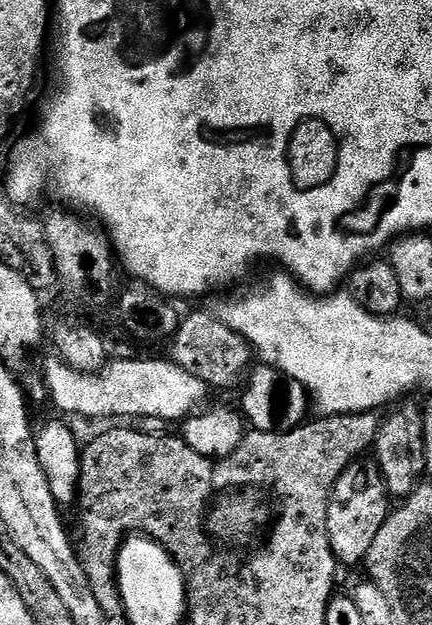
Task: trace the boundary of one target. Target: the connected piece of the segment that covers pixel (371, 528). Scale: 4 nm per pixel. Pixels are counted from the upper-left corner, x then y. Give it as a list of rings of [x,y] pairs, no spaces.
[[[376,460],[352,461],[343,475],[339,475],[333,488],[331,503],[327,507],[327,535],[331,539],[331,551],[342,566],[357,565],[360,561],[362,564],[368,558],[375,543],[375,535],[379,535],[390,512],[389,488],[385,485]]]

